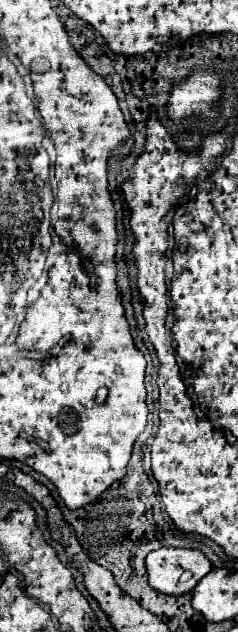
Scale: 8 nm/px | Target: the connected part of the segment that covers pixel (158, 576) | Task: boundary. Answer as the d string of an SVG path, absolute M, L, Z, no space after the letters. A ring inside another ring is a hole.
M160 547L146 557L148 581L156 591L166 595L190 593L196 583L210 573L212 563L200 549L180 549L180 547ZM184 573L192 573L188 581L180 581Z

